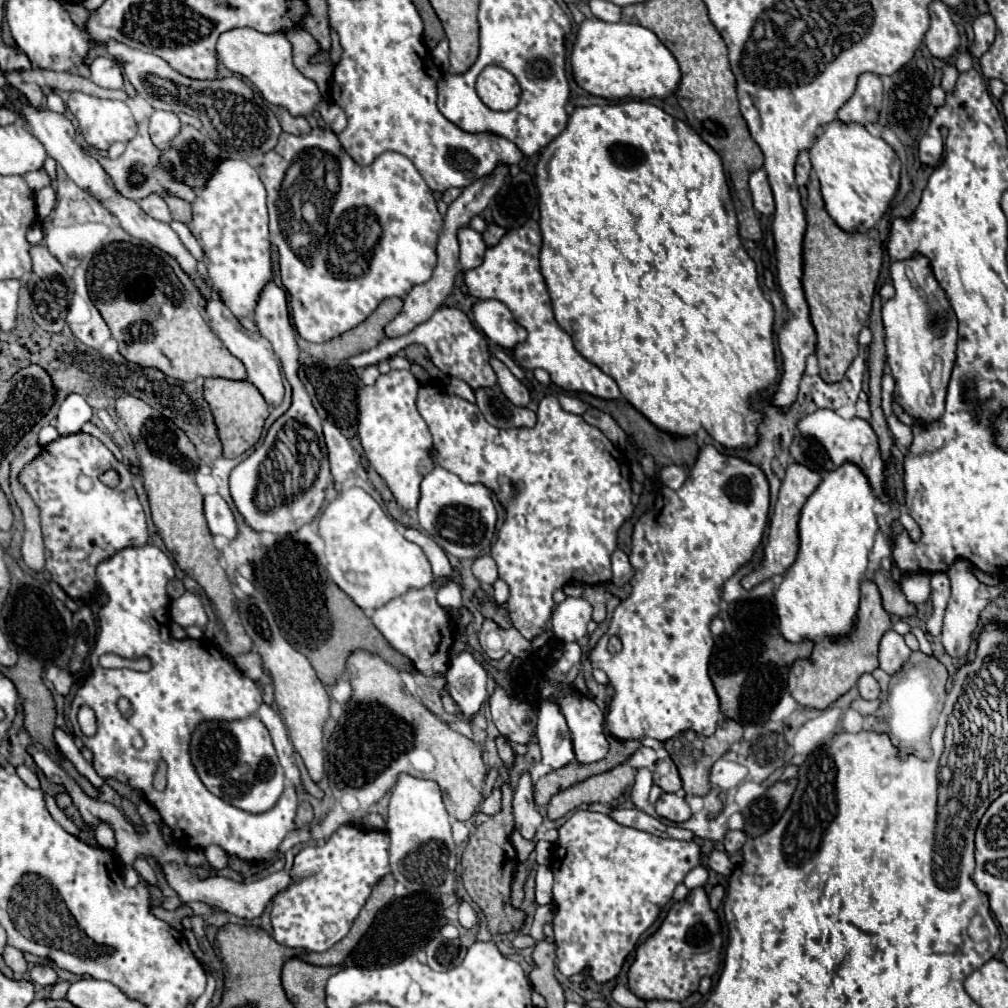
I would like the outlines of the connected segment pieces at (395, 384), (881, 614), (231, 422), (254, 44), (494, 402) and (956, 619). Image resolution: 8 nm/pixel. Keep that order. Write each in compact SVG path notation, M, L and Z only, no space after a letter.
M389 371L387 375L379 375L379 379L371 387L363 387L359 391L359 441L363 445L363 451L371 463L371 467L383 477L383 481L389 485L389 489L395 495L395 501L403 509L417 509L419 497L421 497L421 479L433 469L433 457L431 457L431 433L419 415L415 401L417 401L419 383L411 375L411 371Z
M873 581L861 583L861 601L857 611L857 621L847 635L841 637L823 637L815 643L815 649L809 657L797 659L789 669L789 693L801 707L827 709L841 695L845 695L863 673L877 669L877 647L881 635L891 629L889 613L881 605L881 595Z
M205 379L203 385L205 401L209 403L209 409L213 413L217 435L223 445L223 457L237 457L251 449L261 433L265 419L269 417L269 405L257 391L257 387L249 381L229 381L229 379Z
M249 27L231 29L231 31L225 31L219 35L217 53L219 53L221 63L231 73L239 73L239 75L247 77L269 103L289 109L291 115L301 115L301 117L309 115L321 99L315 81L297 73L293 59L291 59L291 45L283 33L267 35L267 33L249 29Z
M499 387L477 389L477 407L485 415L485 419L495 427L533 427L537 423L537 415L527 407L515 407Z
M957 559L951 569L947 571L947 577L951 581L951 599L949 599L949 605L947 605L947 611L945 611L945 619L943 619L943 633L941 633L941 643L945 647L945 651L951 655L951 657L961 657L967 653L969 645L971 645L971 633L975 631L977 627L977 621L979 621L979 613L983 611L983 607L993 601L1001 587L989 587L989 585L983 585L971 571L971 563L965 561L965 559Z

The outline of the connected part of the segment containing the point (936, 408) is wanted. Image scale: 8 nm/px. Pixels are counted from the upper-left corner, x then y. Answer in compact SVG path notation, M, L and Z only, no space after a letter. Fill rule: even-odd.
M915 253L909 259L893 261L889 273L895 297L883 303L881 317L885 327L887 363L895 379L895 399L917 421L935 421L945 411L947 383L957 357L957 317L945 289L933 275L931 261L925 255ZM937 363L941 363L941 385L933 389L931 373Z

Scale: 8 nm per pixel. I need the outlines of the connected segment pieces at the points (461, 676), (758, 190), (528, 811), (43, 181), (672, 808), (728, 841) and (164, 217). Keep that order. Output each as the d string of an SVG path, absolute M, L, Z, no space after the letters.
M463 649L449 663L445 677L447 677L449 693L455 699L463 721L471 723L473 717L479 713L483 701L487 699L487 691L485 691L487 673L483 665L477 663L467 649Z
M757 169L749 177L749 187L753 195L753 205L761 215L771 215L775 211L775 201L773 201L773 191L767 181L765 169Z
M527 773L519 779L519 783L515 787L513 815L515 815L515 827L517 827L517 831L525 839L533 839L535 833L537 833L537 827L543 823L543 817L535 809L533 785L531 785L531 777Z
M31 171L31 173L25 173L23 177L25 177L29 189L33 189L33 191L39 191L41 187L45 187L45 185L51 183L51 179L47 177L45 171Z
M663 793L659 801L655 803L655 811L659 817L665 817L673 823L683 823L691 817L691 809L685 799L681 799L675 793Z
M729 831L729 833L725 835L725 839L723 839L723 849L725 849L727 853L735 853L735 851L739 851L739 849L743 847L745 841L747 841L745 833L741 833L741 831Z
M151 193L151 195L143 197L143 199L139 199L139 205L141 205L141 209L143 209L149 217L153 217L153 219L157 219L157 221L163 221L163 223L169 223L169 221L171 221L169 207L167 207L167 203L163 201L161 195Z

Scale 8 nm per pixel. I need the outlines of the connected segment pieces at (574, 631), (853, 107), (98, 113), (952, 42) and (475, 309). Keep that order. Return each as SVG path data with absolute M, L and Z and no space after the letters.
M569 597L559 603L551 617L551 629L563 643L579 641L587 635L587 623L591 619L591 605L583 597Z
M863 73L857 83L857 91L853 97L839 109L839 119L843 123L856 122L863 125L877 122L881 99L883 99L883 85L881 79L877 83L877 75Z
M73 91L69 101L67 101L67 109L75 115L77 119L77 127L81 131L81 135L85 137L85 141L101 151L107 151L111 143L121 141L127 143L135 137L137 133L137 123L129 111L129 107L123 101L111 101L111 99L99 99L99 97L91 97L85 95L81 91Z
M931 1L929 15L931 27L925 33L925 45L931 55L945 61L959 49L959 31L951 19L949 7L943 1Z
M483 299L475 301L471 307L471 313L475 317L475 323L479 329L497 345L503 349L513 349L517 343L525 341L527 333L517 325L509 309L497 301L497 299Z

